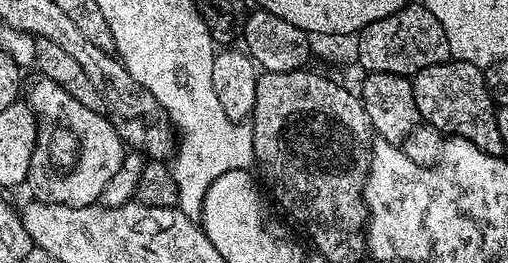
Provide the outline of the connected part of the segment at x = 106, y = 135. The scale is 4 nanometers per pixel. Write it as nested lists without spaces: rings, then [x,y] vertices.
[[[42,76],[36,79],[25,90],[25,101],[35,113],[35,147],[29,160],[26,189],[31,189],[30,197],[36,202],[92,205],[117,173],[117,168],[123,166],[125,143],[111,125],[110,118],[100,111],[85,108],[85,104],[73,100],[73,96],[69,96],[65,88],[53,84],[53,80]]]

